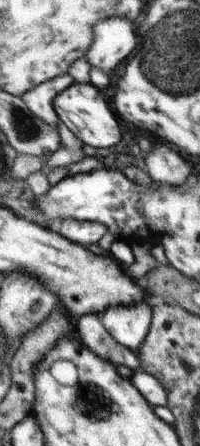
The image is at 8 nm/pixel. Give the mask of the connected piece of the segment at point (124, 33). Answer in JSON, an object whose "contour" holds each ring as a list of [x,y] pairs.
{"contour":[[[120,16],[99,20],[94,25],[93,43],[86,54],[90,66],[101,68],[115,79],[118,68],[140,44],[134,34],[135,23]]]}

